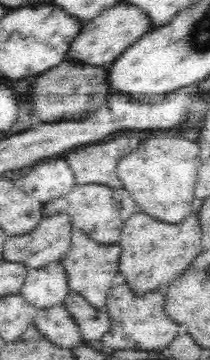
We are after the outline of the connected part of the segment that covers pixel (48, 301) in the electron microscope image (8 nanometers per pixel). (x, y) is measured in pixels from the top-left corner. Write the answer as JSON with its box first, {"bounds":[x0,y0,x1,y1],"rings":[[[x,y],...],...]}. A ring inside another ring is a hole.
{"bounds":[19,261,70,309],"rings":[[[56,261],[29,269],[19,293],[28,303],[43,309],[62,304],[70,292],[66,269],[61,261]]]}

